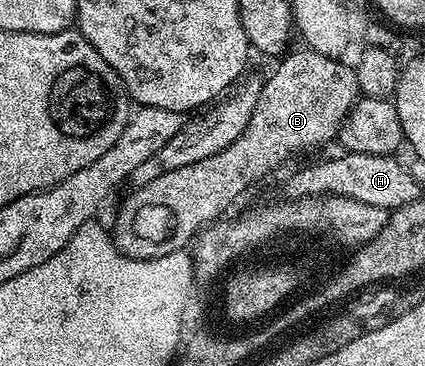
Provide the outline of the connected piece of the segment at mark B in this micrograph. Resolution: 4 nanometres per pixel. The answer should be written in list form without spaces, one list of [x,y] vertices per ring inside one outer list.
[[[301,46],[298,52],[292,52],[293,51],[290,51],[288,54],[282,55],[280,59],[276,61],[276,64],[278,63],[277,69],[275,69],[269,77],[264,77],[261,85],[261,93],[255,102],[255,110],[251,114],[251,122],[247,122],[243,134],[232,146],[225,148],[219,154],[211,154],[211,158],[203,158],[203,162],[191,162],[191,166],[179,166],[179,170],[167,170],[167,174],[159,174],[159,178],[154,178],[151,182],[147,182],[146,184],[132,189],[134,192],[122,202],[121,209],[117,212],[117,221],[114,222],[113,228],[111,227],[111,239],[113,244],[124,256],[139,258],[140,260],[150,260],[151,258],[163,258],[163,254],[171,254],[172,252],[188,249],[194,237],[196,237],[202,229],[206,228],[208,224],[224,217],[226,213],[228,213],[225,211],[227,211],[256,180],[261,180],[268,172],[275,171],[284,160],[289,160],[292,156],[299,155],[300,152],[309,152],[312,148],[321,148],[324,144],[331,143],[332,140],[334,143],[334,141],[338,139],[347,114],[359,99],[356,67],[354,67],[352,63],[344,64],[344,59],[319,54],[308,46]]]

